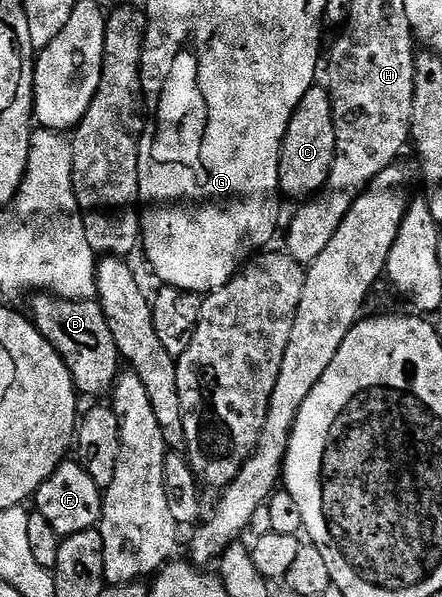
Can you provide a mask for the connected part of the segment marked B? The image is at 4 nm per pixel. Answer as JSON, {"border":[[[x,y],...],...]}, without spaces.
{"border":[[[49,293],[35,295],[38,296],[31,301],[29,311],[32,322],[53,345],[56,353],[60,353],[75,387],[83,396],[109,392],[120,374],[120,356],[101,303],[90,297],[59,297]]]}

